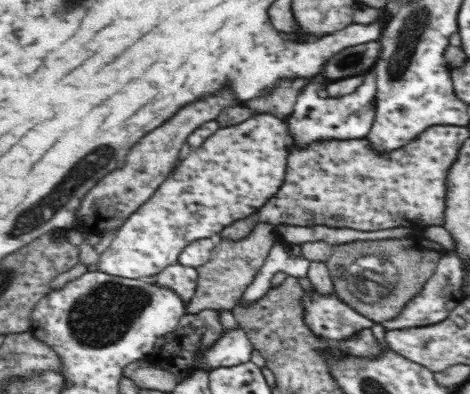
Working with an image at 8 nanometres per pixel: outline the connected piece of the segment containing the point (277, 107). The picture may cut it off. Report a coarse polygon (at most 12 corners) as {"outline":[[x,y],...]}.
{"outline":[[308,79],[280,81],[269,95],[244,104],[259,113],[292,114]]}

